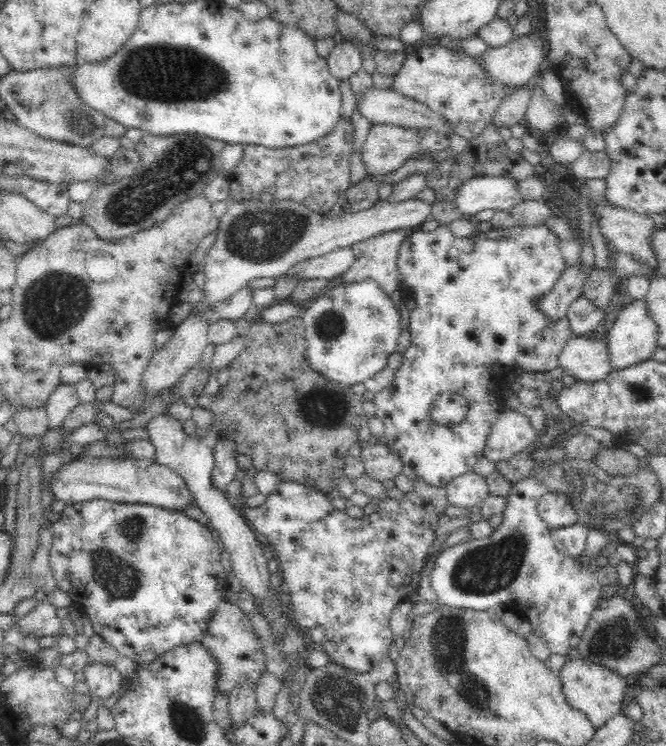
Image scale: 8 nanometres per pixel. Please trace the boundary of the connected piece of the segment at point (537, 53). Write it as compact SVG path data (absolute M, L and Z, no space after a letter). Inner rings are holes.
M538 32L516 37L498 48L489 48L478 59L486 65L494 79L506 85L520 87L543 69L546 57L546 38Z

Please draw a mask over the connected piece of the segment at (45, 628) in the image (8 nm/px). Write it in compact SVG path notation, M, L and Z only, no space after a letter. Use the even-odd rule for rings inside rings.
M48 599L38 601L30 614L22 616L18 623L22 636L35 634L36 637L54 636L61 629L60 619L57 615L57 607Z

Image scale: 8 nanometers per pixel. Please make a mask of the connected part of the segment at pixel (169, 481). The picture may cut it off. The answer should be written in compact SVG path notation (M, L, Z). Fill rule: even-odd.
M133 457L124 460L84 458L65 461L51 480L51 489L55 499L66 504L106 500L112 504L150 504L181 511L194 502L184 481L173 470L154 460Z

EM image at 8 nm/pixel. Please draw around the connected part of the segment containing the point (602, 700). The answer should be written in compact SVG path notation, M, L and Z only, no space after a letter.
M565 656L564 665L559 673L561 691L566 702L574 709L580 711L597 729L604 726L612 716L624 710L627 703L624 677L612 672L605 666L594 664L591 660L577 656Z

